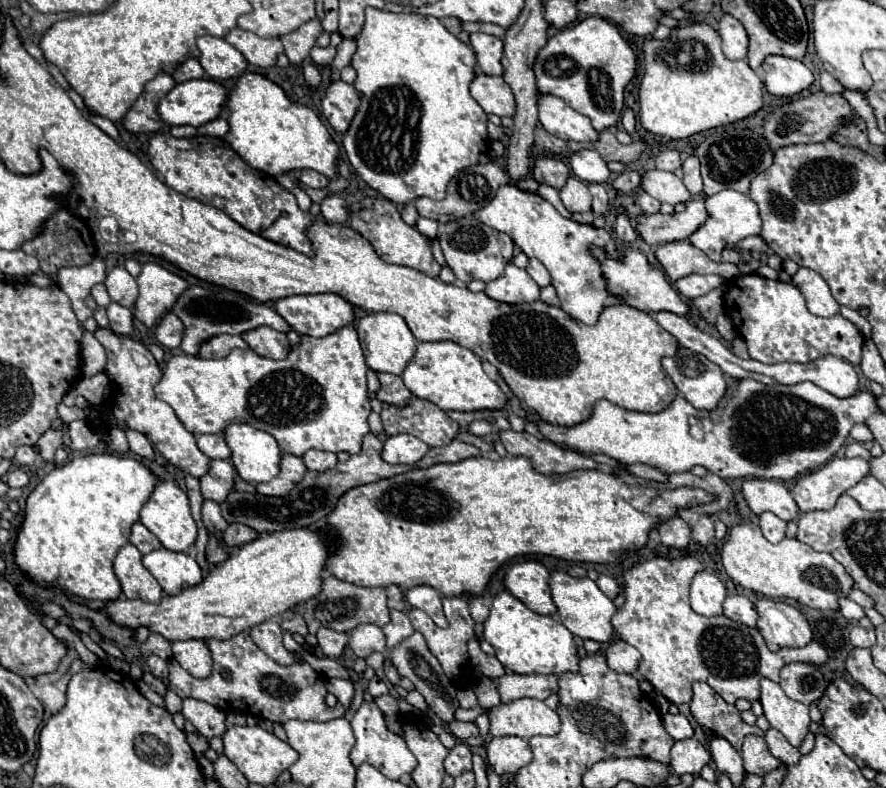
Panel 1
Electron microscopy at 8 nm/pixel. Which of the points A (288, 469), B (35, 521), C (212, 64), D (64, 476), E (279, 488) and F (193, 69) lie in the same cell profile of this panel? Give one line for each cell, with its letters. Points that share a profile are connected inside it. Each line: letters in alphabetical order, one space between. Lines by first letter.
A E
B D
C
F

